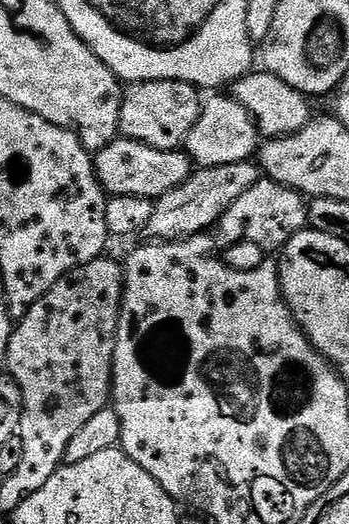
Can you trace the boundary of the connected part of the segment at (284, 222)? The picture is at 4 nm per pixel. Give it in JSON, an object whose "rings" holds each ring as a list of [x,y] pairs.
{"rings":[[[261,177],[255,185],[251,185],[251,189],[247,189],[247,193],[243,193],[243,197],[239,197],[239,201],[235,201],[235,205],[231,205],[231,209],[227,209],[227,213],[223,213],[219,228],[221,227],[222,237],[229,243],[237,243],[240,239],[249,238],[255,246],[277,253],[287,245],[287,241],[291,241],[291,237],[295,237],[295,233],[306,230],[308,221],[309,208],[306,196],[300,191],[279,185],[274,179]]]}

